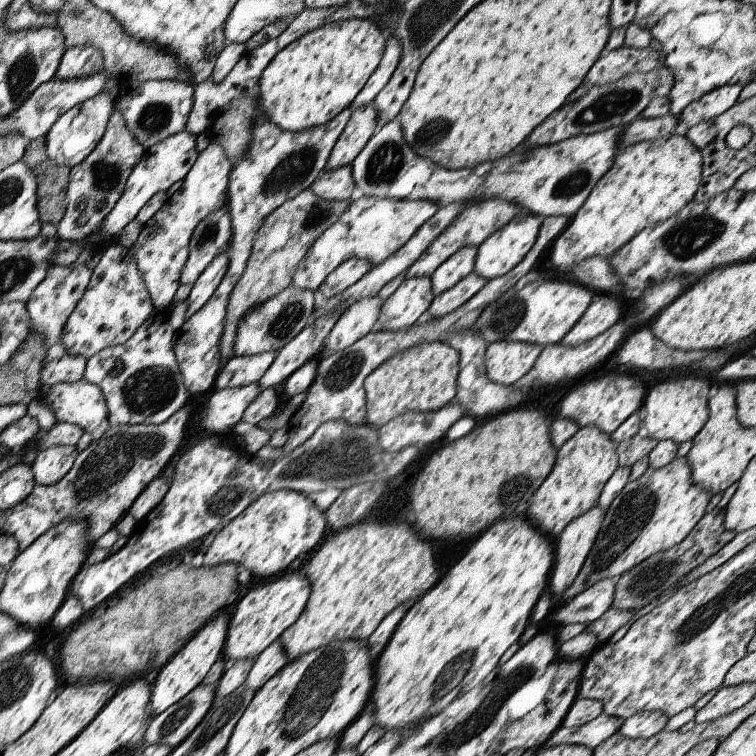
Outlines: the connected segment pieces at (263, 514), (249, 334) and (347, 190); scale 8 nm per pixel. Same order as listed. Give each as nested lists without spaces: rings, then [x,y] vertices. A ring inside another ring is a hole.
[[[277,490],[266,493],[257,498],[250,506],[247,506],[236,518],[233,518],[224,528],[216,534],[214,541],[208,548],[204,557],[204,566],[214,566],[220,563],[234,563],[240,568],[260,578],[278,576],[280,572],[288,570],[290,564],[300,556],[306,554],[308,557],[323,542],[326,537],[325,513],[320,512],[315,502],[298,491]]]
[[[291,284],[272,298],[248,309],[236,331],[233,354],[236,357],[245,357],[268,351],[279,352],[314,320],[315,291],[302,290]]]
[[[348,165],[334,170],[323,170],[311,185],[311,190],[322,200],[342,202],[350,200],[355,187],[352,168]]]

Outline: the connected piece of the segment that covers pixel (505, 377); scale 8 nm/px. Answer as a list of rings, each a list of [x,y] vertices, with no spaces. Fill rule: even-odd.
[[[496,341],[487,346],[485,372],[492,382],[511,385],[537,361],[543,346],[520,341]]]

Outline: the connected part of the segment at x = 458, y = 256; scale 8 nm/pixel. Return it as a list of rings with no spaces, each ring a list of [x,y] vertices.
[[[464,246],[438,266],[430,277],[435,296],[458,284],[466,275],[473,272],[476,254],[478,254],[478,247]]]

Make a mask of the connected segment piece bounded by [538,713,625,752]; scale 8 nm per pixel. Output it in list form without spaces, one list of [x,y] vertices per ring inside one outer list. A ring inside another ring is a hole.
[[[602,713],[582,726],[570,728],[560,726],[548,740],[540,744],[538,752],[552,746],[562,746],[562,744],[586,746],[594,751],[598,744],[602,744],[607,738],[616,734],[624,721],[624,719]]]

